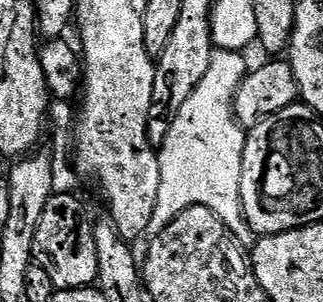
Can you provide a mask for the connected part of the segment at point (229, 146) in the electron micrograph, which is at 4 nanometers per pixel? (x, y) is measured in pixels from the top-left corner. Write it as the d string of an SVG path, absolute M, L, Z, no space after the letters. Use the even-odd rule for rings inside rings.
M213 50L210 69L206 69L206 77L198 81L194 93L186 97L186 105L172 119L170 129L166 133L166 141L159 148L160 184L158 185L158 205L154 205L154 217L150 219L148 235L162 233L178 213L191 207L205 207L214 212L226 226L232 230L232 235L241 245L253 242L254 232L244 216L240 200L240 182L242 181L242 153L244 152L245 128L236 120L236 94L240 83L250 70L250 64L239 51Z

